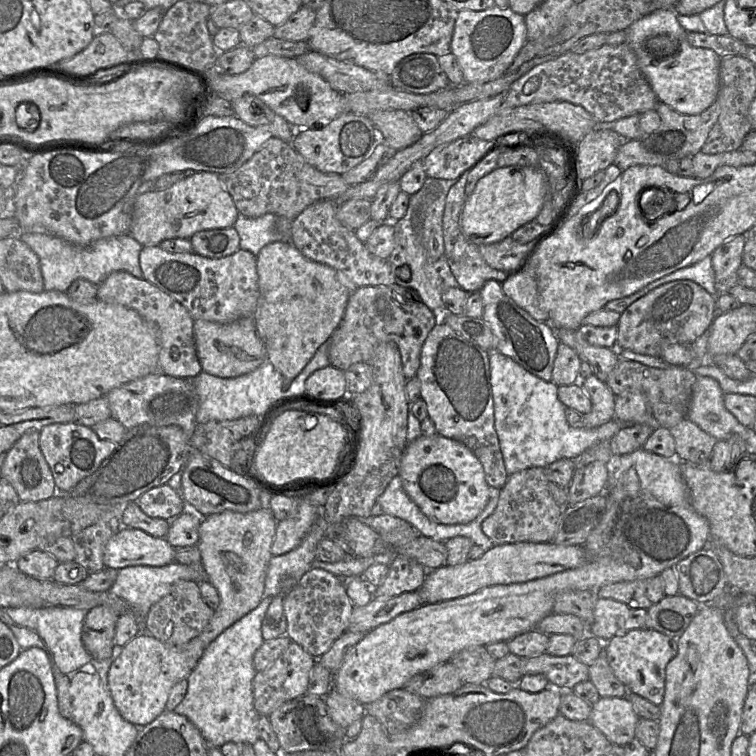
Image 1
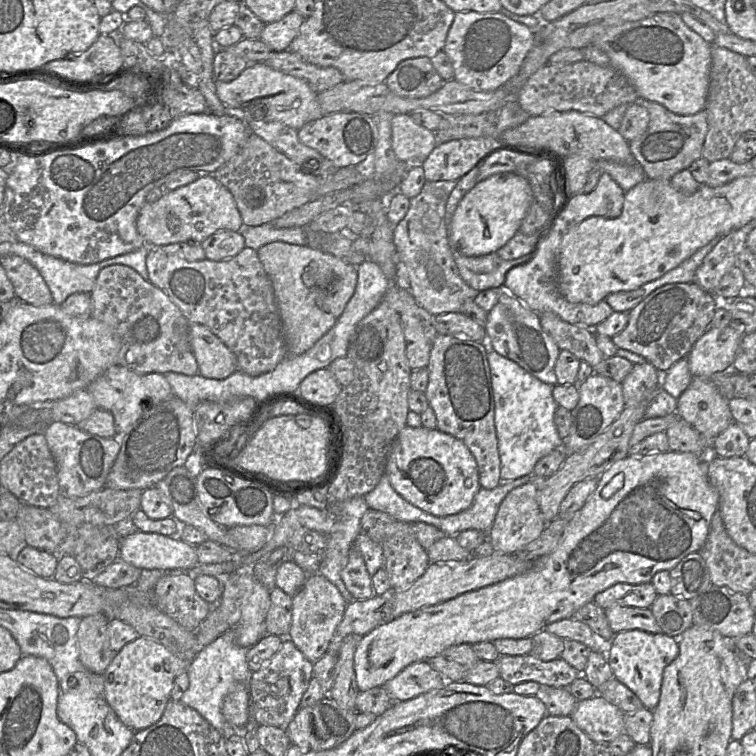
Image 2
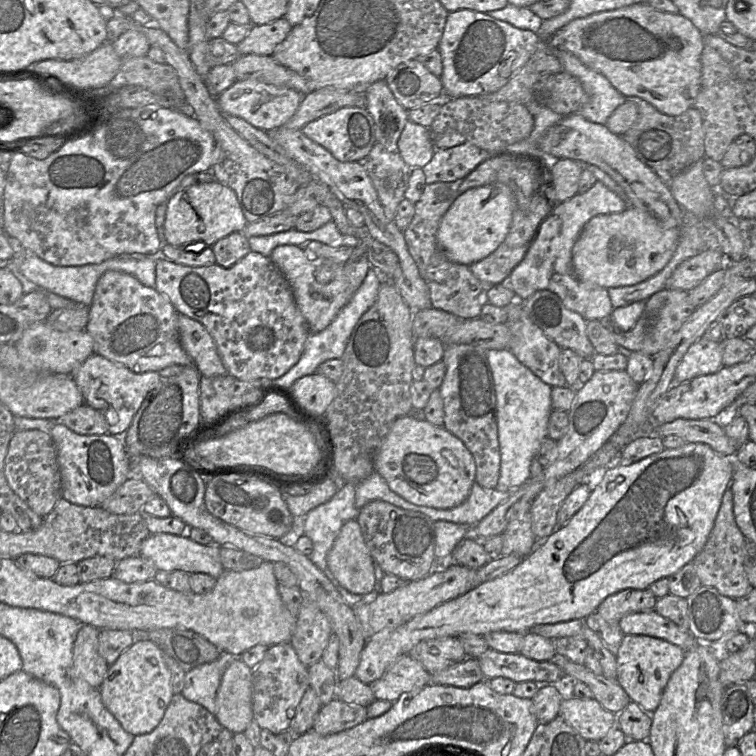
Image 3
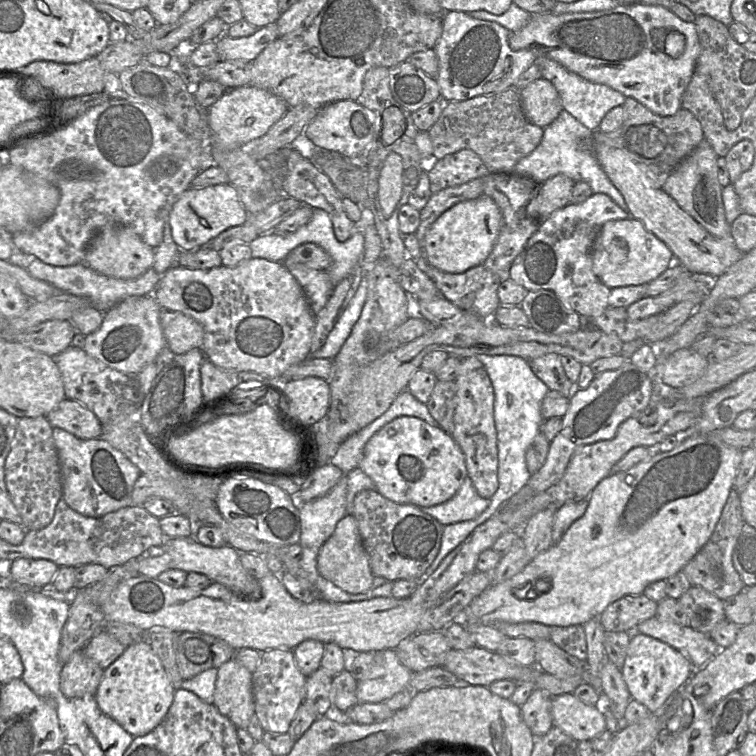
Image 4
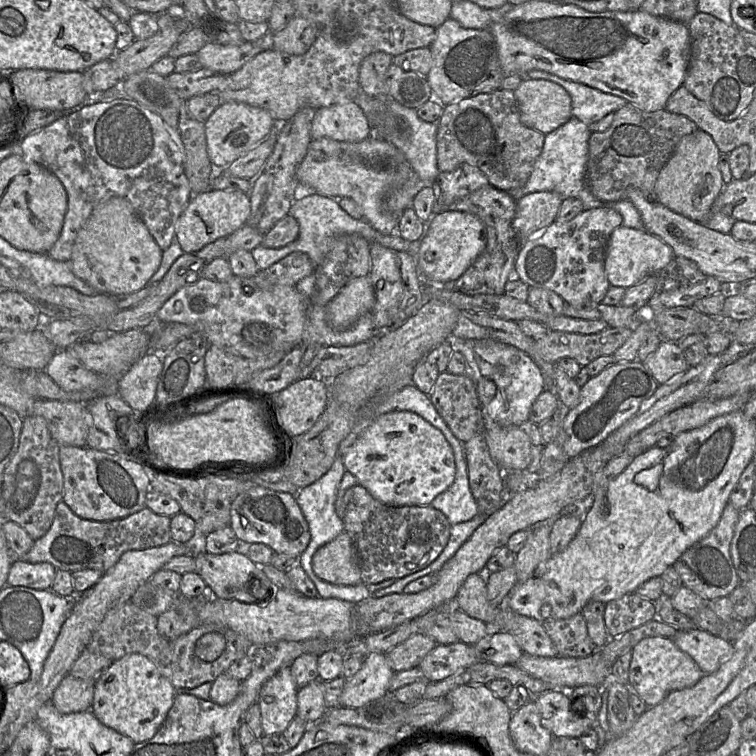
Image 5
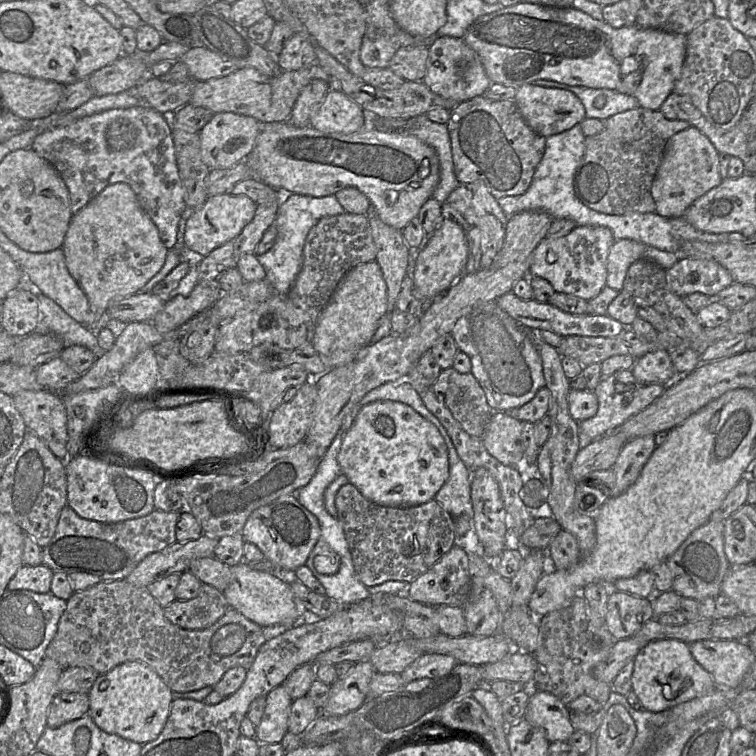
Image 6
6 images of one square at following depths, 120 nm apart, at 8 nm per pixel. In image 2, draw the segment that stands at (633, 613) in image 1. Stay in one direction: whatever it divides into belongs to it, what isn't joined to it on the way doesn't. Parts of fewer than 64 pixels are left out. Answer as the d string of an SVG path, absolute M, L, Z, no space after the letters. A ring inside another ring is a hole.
M613 605L604 609L604 612L609 626L615 634L627 630L662 633L650 608Z

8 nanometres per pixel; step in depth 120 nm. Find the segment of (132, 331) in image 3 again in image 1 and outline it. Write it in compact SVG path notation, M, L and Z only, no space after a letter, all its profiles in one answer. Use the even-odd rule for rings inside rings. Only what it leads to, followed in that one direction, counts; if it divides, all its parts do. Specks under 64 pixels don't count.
M116 271L98 286L97 299L131 308L149 323L158 339L161 373L177 378L194 378L200 374L202 367L196 351L194 319L174 298L145 279L138 279L125 271Z

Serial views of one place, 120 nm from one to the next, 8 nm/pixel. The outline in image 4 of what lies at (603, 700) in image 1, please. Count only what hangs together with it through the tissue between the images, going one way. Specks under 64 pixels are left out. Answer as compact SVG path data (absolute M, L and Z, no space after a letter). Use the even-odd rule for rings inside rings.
M573 693L552 697L551 715L553 725L576 741L591 740L606 730L603 707L587 705Z

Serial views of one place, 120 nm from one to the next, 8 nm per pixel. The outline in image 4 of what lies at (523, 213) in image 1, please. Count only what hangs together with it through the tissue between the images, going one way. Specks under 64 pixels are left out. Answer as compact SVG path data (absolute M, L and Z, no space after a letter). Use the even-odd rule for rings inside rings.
M489 196L459 202L431 224L423 240L423 255L430 265L441 271L463 273L484 263L502 226L502 213Z

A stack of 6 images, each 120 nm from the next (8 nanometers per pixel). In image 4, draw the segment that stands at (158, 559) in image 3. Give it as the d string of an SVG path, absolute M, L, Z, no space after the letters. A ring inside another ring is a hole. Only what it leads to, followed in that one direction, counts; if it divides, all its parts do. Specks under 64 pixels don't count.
M196 536L189 537L178 537L178 538L167 538L162 545L163 551L171 556L171 569L180 569L187 573L197 572L207 576L212 582L219 582L228 587L234 593L240 596L246 596L247 583L254 584L255 598L247 598L250 600L258 600L261 598L261 587L259 580L249 574L241 564L240 553L230 545L225 545L218 548L204 546L197 541Z

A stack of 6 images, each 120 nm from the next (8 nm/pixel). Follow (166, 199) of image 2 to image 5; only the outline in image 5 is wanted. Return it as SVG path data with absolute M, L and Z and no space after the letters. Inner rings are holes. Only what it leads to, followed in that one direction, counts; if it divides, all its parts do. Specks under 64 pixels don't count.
M212 190L195 194L175 225L175 239L184 253L193 253L215 240L227 237L246 224L250 215L249 194L239 190Z

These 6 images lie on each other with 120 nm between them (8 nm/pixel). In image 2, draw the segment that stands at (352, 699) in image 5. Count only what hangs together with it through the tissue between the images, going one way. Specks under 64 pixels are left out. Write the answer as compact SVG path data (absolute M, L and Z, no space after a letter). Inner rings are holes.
M428 661L405 667L382 687L393 701L407 701L428 691L441 688L447 681Z

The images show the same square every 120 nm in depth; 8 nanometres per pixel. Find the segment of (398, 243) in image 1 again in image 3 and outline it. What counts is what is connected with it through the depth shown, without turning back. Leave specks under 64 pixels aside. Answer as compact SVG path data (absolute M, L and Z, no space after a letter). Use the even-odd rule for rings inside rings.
M463 179L453 182L435 182L426 184L420 199L414 204L414 216L410 224L403 231L403 236L408 251L414 259L419 273L428 286L431 307L444 310L462 318L478 318L482 307L488 303L487 293L494 286L493 284L478 279L469 269L469 265L451 262L443 254L437 243L437 231L443 215L447 212L454 200L460 195L458 189Z

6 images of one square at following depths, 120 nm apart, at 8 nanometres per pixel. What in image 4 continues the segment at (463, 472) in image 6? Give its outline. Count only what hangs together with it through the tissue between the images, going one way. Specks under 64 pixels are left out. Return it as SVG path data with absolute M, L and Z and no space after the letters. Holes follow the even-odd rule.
M466 477L456 494L445 501L420 509L435 518L443 526L473 520L489 506L490 499L482 498L476 491L470 477Z

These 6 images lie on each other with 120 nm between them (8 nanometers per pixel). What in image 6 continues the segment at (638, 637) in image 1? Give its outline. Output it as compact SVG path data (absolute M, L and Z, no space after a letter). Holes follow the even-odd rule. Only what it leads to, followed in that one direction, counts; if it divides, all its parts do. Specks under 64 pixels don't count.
M657 639L648 642L635 656L631 676L632 690L640 699L643 709L652 712L668 710L693 698L708 694L717 685L707 672L692 656L689 644L677 639Z

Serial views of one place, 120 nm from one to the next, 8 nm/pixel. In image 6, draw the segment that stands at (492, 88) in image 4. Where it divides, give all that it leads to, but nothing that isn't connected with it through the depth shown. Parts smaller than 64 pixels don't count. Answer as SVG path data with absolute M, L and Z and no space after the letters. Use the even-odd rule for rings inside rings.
M434 36L426 45L429 57L422 82L435 94L460 103L482 96L491 85L480 57L462 38Z

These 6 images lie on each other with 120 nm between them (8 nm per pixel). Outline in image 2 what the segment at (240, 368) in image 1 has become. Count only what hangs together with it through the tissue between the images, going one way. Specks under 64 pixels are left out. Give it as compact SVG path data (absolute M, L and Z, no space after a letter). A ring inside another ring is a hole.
M189 323L189 338L201 376L221 380L238 370L234 353L205 325Z

